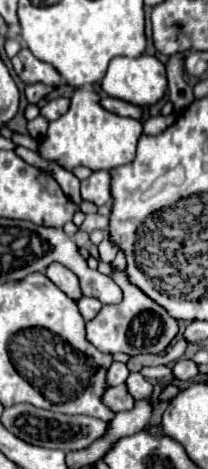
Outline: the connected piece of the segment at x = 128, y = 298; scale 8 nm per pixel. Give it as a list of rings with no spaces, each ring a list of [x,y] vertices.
[[[92,245],[90,255],[98,261],[98,271],[104,275],[116,279],[122,287],[122,301],[116,305],[104,305],[102,311],[86,323],[86,339],[102,353],[128,353],[128,355],[140,355],[140,353],[162,353],[170,341],[178,335],[178,321],[156,301],[152,301],[142,289],[138,289],[134,283],[130,283],[126,271],[118,271],[110,263],[104,263],[98,255],[98,247]]]

